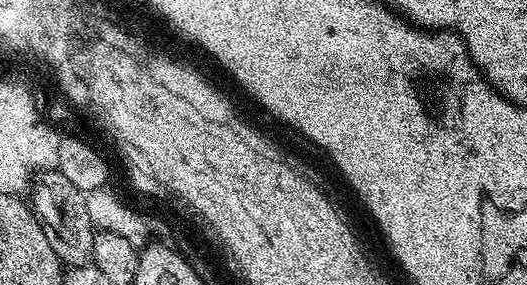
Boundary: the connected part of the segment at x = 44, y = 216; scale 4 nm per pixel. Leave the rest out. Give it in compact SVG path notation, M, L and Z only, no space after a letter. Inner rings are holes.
M59 170L45 171L42 175L43 188L36 189L30 199L31 209L45 229L52 250L56 252L63 265L70 268L88 266L94 258L93 223L87 195L72 184Z

